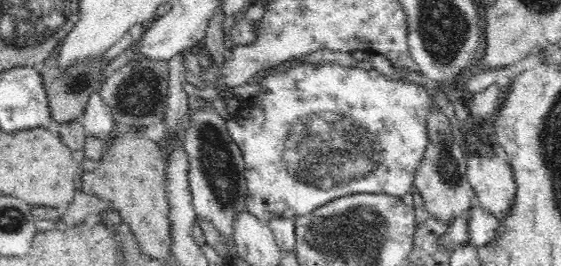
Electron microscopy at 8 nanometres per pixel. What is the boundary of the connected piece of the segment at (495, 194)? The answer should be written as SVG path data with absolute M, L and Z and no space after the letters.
M477 153L467 159L466 172L475 192L475 203L499 221L506 218L516 196L512 167L495 153L489 156Z

